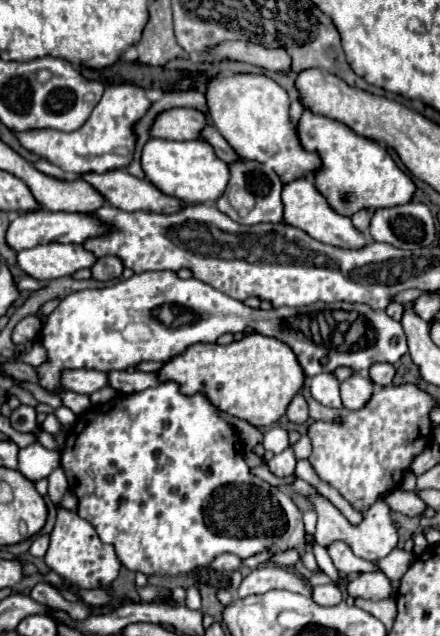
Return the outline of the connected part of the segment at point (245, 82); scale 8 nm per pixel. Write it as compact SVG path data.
M234 75L234 77L220 77L212 79L206 85L206 99L208 99L208 109L210 109L210 121L214 127L224 135L224 139L232 145L232 149L248 161L260 161L272 165L272 169L280 175L280 181L284 185L304 179L316 173L316 169L322 167L320 157L312 151L304 151L298 135L296 135L296 123L290 121L290 99L288 93L270 77L264 75Z

